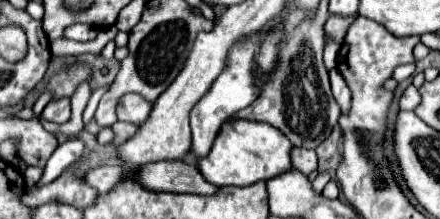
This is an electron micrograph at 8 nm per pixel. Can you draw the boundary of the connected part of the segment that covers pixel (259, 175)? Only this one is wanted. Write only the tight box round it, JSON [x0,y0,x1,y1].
[199,119,293,187]

